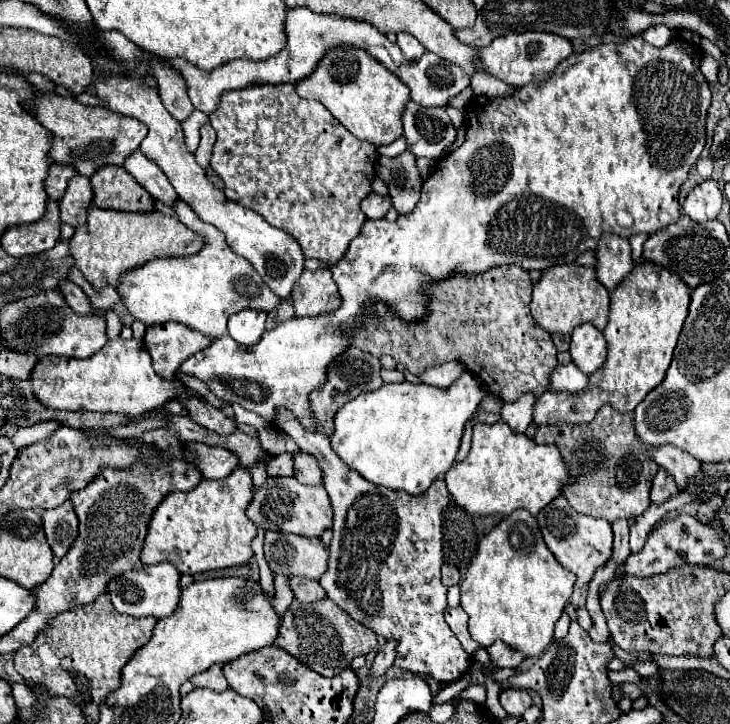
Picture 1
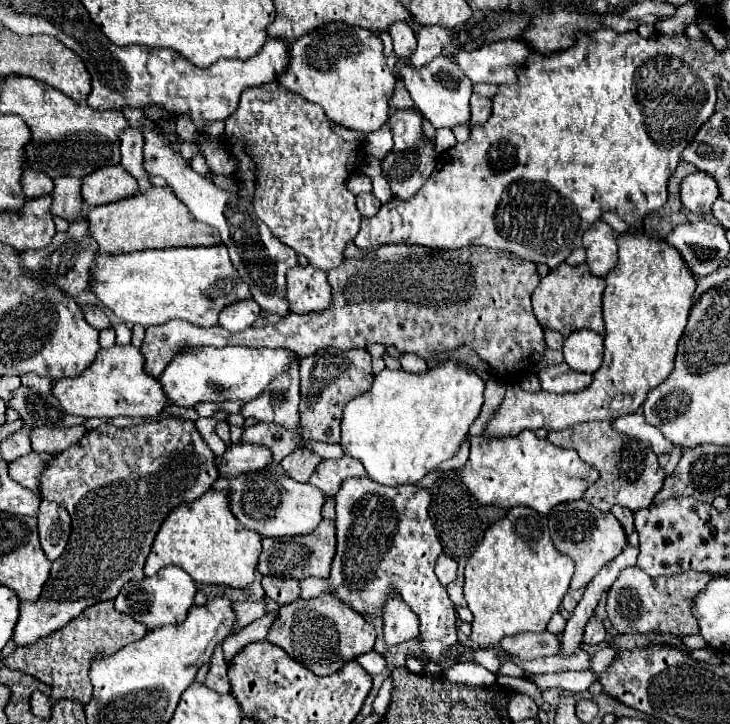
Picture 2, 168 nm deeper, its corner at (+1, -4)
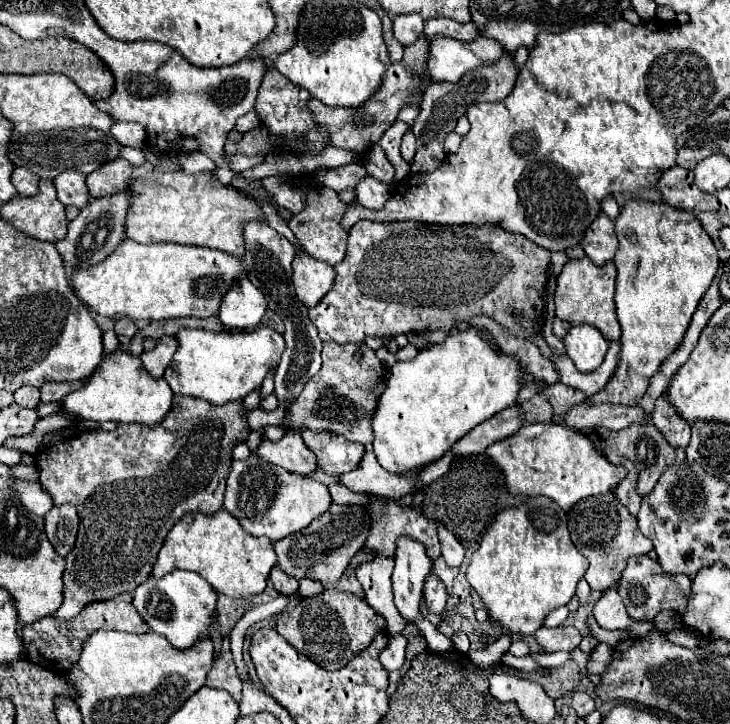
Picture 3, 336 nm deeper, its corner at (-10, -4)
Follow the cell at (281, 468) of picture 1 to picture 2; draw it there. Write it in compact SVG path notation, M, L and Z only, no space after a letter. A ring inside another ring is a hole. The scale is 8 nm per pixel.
M298 448L296 452L288 454L280 464L286 470L286 474L298 482L308 482L308 478L312 476L312 472L318 468L318 464L324 458L306 450L306 448Z

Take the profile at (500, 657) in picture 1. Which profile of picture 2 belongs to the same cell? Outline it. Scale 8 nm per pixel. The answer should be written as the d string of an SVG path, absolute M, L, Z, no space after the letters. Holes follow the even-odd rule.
M522 632L516 636L506 636L500 642L502 652L516 654L524 660L534 660L540 656L550 656L550 654L560 654L560 638L542 632L542 634L532 634L532 632Z

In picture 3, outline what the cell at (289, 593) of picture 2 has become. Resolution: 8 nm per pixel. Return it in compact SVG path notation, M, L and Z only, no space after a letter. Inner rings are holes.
M277 566L271 570L271 582L273 582L275 590L277 590L279 594L285 594L285 596L295 594L295 592L299 590L299 582L297 582L295 578L287 576L285 572L281 572Z

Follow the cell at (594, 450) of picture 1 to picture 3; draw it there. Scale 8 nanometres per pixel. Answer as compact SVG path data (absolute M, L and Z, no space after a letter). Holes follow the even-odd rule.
M633 424L631 428L623 428L619 432L611 432L607 428L591 428L591 430L583 430L583 434L589 436L597 448L597 452L607 456L607 460L611 460L613 464L623 464L625 460L631 460L635 464L635 468L641 468L639 480L637 480L637 494L639 496L647 496L647 492L651 492L651 488L657 484L659 476L667 468L685 464L685 450L683 448L677 448L677 450L671 448L665 442L665 438L661 436L661 432L657 428L653 428L651 424L647 424L647 426Z

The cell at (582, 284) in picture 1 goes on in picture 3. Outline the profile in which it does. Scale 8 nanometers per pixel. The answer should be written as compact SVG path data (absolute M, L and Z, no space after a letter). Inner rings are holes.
M589 258L569 260L563 272L557 276L557 288L553 294L555 316L569 322L571 326L577 326L577 324L595 326L607 340L619 340L621 328L615 316L615 304L613 304L615 276L617 276L617 270L613 262L605 266L595 266Z

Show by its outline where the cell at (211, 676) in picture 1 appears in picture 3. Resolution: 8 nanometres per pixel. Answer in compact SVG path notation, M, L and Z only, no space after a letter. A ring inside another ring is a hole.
M229 634L223 638L221 656L213 662L213 668L207 674L207 686L227 690L237 702L241 698L241 680L237 676L237 668L235 668L235 662L233 662L233 656L231 656Z

